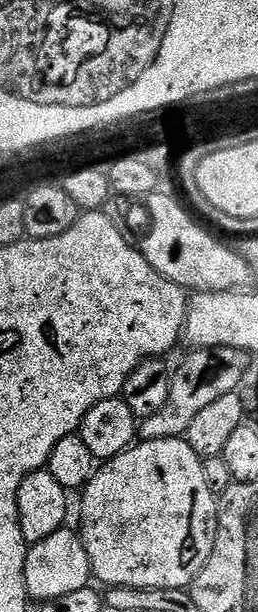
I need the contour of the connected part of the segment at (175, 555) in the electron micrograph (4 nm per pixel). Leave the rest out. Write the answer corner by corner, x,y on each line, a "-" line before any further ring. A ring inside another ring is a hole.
163,437
157,441
140,441
133,444
122,455
103,462
97,468
96,474
89,479
82,490
84,498
80,501
80,525
78,532
80,541
86,547
86,555
90,555
90,567
92,576
101,586
134,587
135,589
188,589
192,580
202,571
202,567
210,559
214,551
214,539
216,538
216,515
218,512
218,497
211,493
206,484
206,476
203,470
203,460
190,447
187,440
179,437

